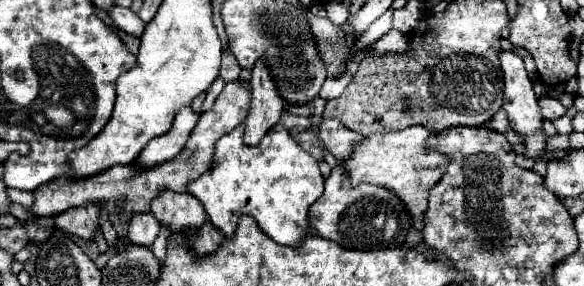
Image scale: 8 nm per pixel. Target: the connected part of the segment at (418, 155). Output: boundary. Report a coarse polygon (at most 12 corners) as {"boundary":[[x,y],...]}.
{"boundary":[[409,126],[365,136],[341,166],[351,186],[387,188],[417,230],[425,192],[445,154],[425,148],[429,130]]}

